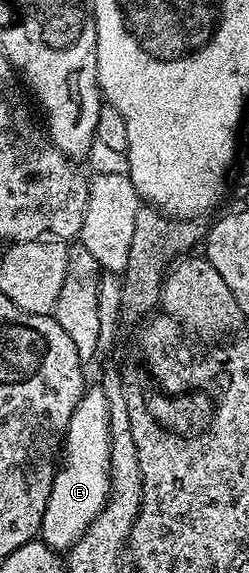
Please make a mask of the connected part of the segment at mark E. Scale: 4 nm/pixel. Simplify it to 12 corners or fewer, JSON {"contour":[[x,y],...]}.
{"contour":[[109,405],[69,417],[43,542],[63,553],[111,493]]}

